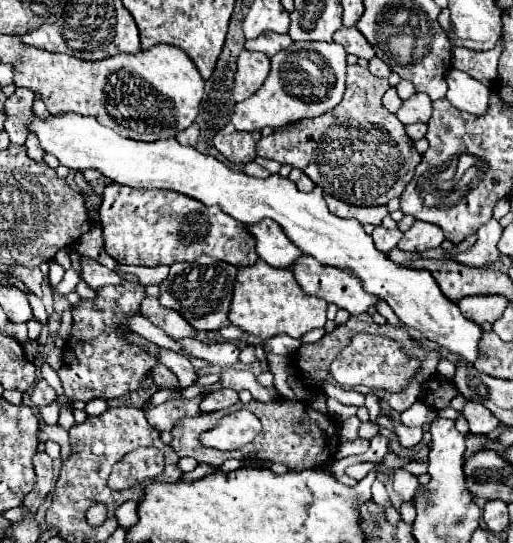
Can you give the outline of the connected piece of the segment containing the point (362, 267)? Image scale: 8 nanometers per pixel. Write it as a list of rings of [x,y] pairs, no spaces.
[[[75,113],[49,117],[45,121],[35,117],[29,131],[39,137],[43,151],[55,155],[59,163],[69,169],[97,169],[111,181],[137,189],[171,189],[205,205],[219,205],[221,211],[245,225],[253,225],[269,217],[281,225],[285,235],[305,255],[311,255],[321,263],[347,269],[359,277],[363,289],[387,301],[405,327],[419,331],[425,335],[425,339],[437,343],[441,349],[447,349],[453,355],[459,355],[463,361],[475,363],[483,355],[479,349],[483,329],[461,315],[457,303],[449,301],[441,293],[433,275],[427,269],[409,269],[391,261],[387,253],[381,253],[375,247],[373,237],[365,233],[359,221],[341,219],[327,209],[325,193],[319,187],[305,193],[279,173],[273,173],[267,179],[252,177],[227,167],[213,155],[203,155],[195,147],[181,145],[177,139],[153,143],[127,139],[95,121],[95,117]]]

